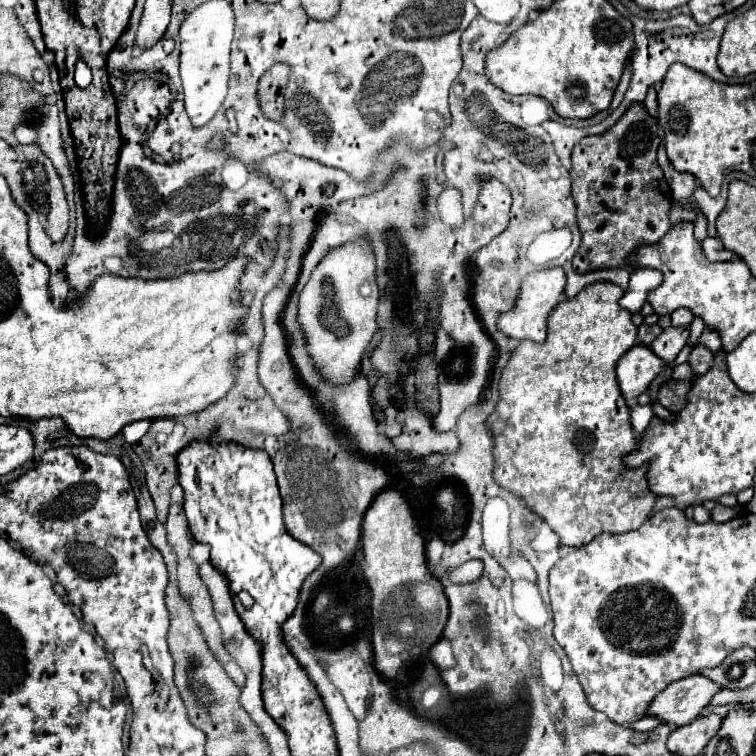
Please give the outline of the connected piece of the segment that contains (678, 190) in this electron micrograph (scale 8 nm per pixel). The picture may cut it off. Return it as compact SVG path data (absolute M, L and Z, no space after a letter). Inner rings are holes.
M664 142L660 144L658 148L658 164L670 184L670 190L672 190L672 198L676 198L678 202L696 208L698 210L698 204L694 202L692 198L692 190L696 188L696 178L692 174L684 174L684 172L676 172L676 168L672 168L672 162L668 160L666 156L666 150L664 150Z

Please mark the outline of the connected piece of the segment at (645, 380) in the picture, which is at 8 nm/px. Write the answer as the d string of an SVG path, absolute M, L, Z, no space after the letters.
M632 346L616 364L616 380L628 404L632 404L664 368L664 362L646 346Z

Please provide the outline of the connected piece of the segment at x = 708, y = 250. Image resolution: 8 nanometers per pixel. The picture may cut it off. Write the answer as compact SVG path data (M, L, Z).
M706 238L702 242L702 250L710 262L726 262L726 260L738 260L738 256L722 246L718 238Z

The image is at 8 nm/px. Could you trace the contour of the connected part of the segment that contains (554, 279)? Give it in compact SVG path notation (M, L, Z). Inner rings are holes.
M548 268L540 272L532 272L524 276L520 282L514 306L508 312L500 312L496 318L496 326L508 336L516 340L534 340L534 342L544 342L546 338L546 318L554 310L554 306L564 298L564 284L566 276L562 268Z

